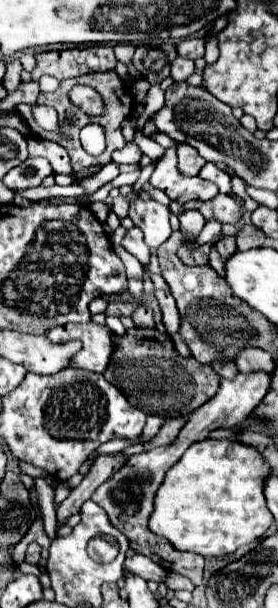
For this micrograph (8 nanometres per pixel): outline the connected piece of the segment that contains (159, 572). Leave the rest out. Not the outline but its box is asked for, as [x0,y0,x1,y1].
[125,555,169,583]

